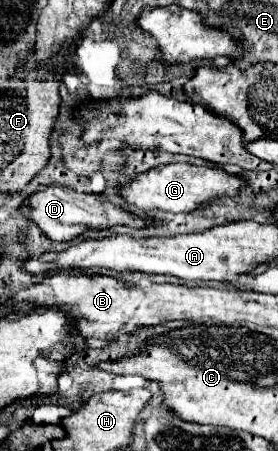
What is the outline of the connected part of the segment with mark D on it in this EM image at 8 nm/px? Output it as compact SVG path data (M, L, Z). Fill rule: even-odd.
M49 185L43 191L37 191L35 195L31 195L27 199L25 215L53 241L71 241L71 239L83 235L85 231L101 231L101 229L109 229L113 225L127 225L133 229L151 225L147 217L135 215L119 205L113 205L113 203L101 199L99 195L85 195L85 193L77 193L69 187L57 187L57 185Z

